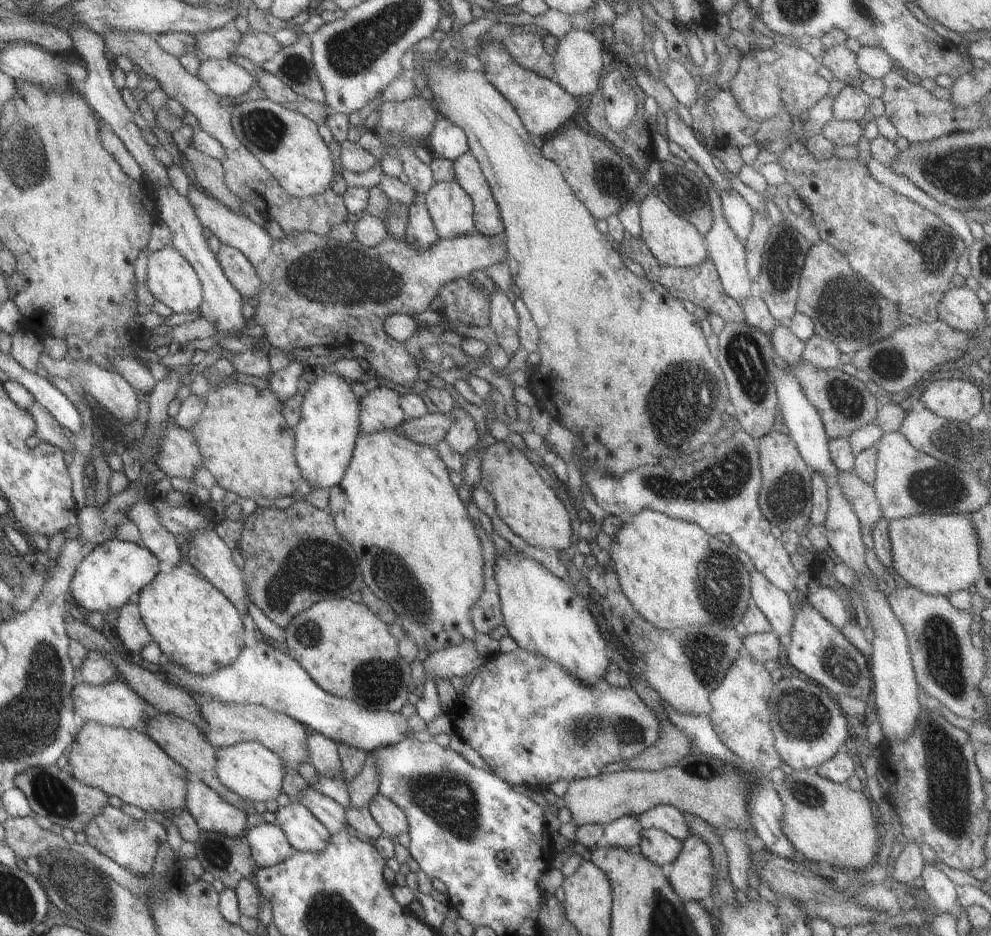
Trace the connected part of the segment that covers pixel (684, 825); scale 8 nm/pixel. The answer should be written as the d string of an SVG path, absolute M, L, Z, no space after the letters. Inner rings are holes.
M658 804L640 813L638 824L642 828L654 827L664 830L666 834L681 841L686 840L691 835L685 814L668 804Z

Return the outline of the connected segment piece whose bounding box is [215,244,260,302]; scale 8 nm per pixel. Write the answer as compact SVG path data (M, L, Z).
M222 244L215 254L230 284L244 297L253 302L260 290L260 278L248 258L236 248Z

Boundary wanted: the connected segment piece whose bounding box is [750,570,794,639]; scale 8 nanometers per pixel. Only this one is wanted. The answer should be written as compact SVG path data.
M760 572L750 573L750 600L770 622L772 631L779 638L790 636L794 611L788 593L772 586Z

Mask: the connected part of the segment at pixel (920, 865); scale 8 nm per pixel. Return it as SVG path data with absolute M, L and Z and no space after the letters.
M907 840L902 845L902 852L900 852L896 864L894 864L894 868L892 869L892 880L912 885L914 880L921 876L926 861L916 842Z

